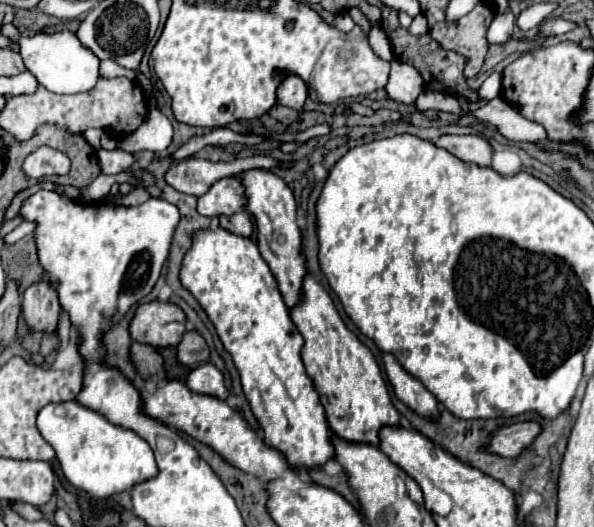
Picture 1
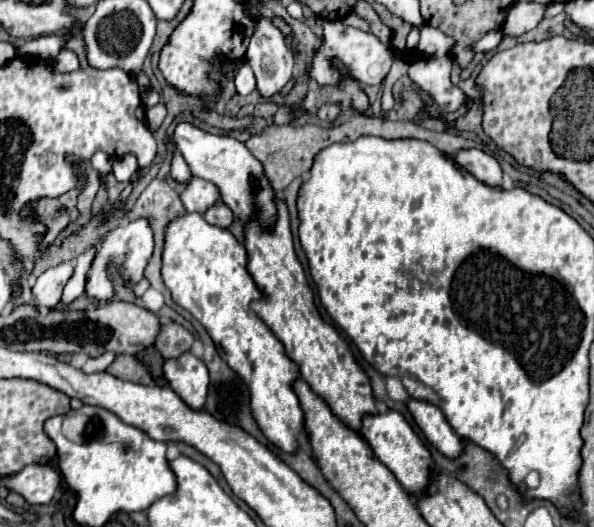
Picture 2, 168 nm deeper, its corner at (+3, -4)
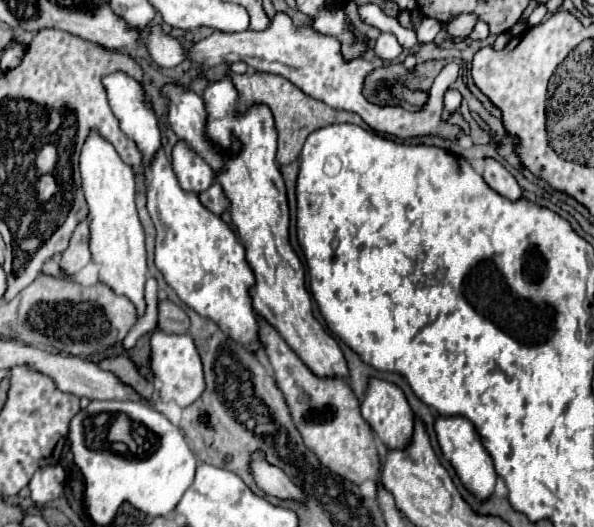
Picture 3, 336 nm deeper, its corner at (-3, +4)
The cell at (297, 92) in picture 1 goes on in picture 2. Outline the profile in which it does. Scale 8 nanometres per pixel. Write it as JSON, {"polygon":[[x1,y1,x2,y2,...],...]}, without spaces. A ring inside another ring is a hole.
{"polygon":[[260,18,250,38,246,62,254,70,256,90,264,98,272,98,294,78,294,56,280,30,266,18]]}

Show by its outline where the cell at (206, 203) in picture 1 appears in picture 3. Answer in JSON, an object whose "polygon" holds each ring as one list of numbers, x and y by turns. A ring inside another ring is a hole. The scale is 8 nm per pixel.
{"polygon":[[178,140,172,148,172,168,180,186,188,192,202,192,214,182,214,170,184,140]]}

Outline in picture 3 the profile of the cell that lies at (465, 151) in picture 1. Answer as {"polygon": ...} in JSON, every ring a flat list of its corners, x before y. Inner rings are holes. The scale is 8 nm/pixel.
{"polygon":[[492,158,484,160,484,174,482,176,484,176,486,184,494,192,498,192,500,196,504,196,508,200,522,198,522,188,518,186,518,182,514,180,514,176,500,162,496,162]]}

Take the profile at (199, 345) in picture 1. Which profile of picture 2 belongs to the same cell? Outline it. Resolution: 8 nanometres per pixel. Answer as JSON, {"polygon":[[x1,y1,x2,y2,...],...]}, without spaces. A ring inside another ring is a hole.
{"polygon":[[166,324,160,330,160,336,156,340,158,352,168,360,168,358,178,358,180,354,188,352,192,348,194,336,180,324]]}

